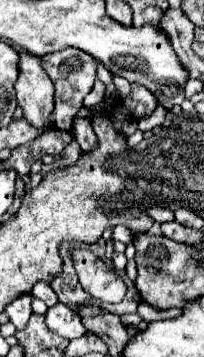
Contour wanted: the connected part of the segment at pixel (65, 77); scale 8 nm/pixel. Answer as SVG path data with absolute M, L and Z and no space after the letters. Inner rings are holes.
M65 49L59 53L49 53L45 57L41 57L41 65L45 69L45 73L51 77L51 81L55 83L55 111L53 111L53 127L57 129L65 129L71 131L73 125L73 117L77 115L77 111L83 107L83 99L85 95L91 91L93 83L95 83L95 69L97 69L97 61L87 55L85 51L79 49Z

